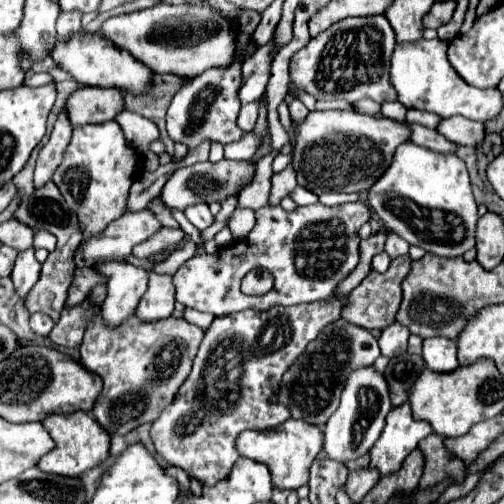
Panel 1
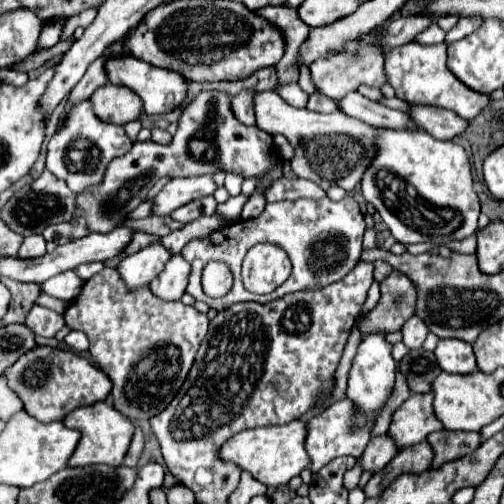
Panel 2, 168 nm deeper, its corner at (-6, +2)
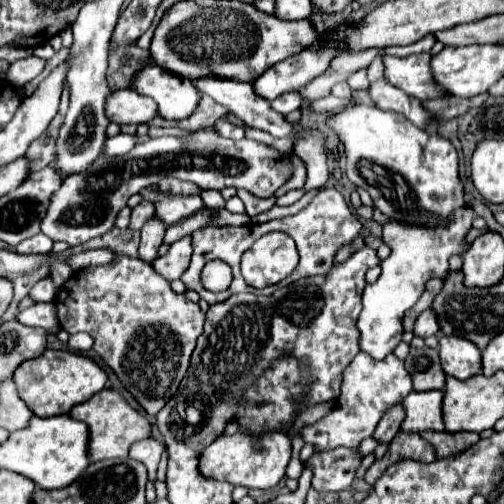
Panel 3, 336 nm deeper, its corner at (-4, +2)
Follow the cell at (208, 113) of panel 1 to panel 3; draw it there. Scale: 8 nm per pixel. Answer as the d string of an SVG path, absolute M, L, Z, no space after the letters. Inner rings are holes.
M198 130L192 132L190 138L162 136L154 142L134 146L124 156L100 156L84 172L66 176L58 194L52 196L40 228L52 240L64 240L70 246L84 244L114 226L116 214L126 206L132 194L158 184L164 176L194 182L200 190L232 186L244 188L258 198L268 198L292 176L292 160L290 154L278 152L266 144L248 138L230 142L228 138L220 138L214 130Z

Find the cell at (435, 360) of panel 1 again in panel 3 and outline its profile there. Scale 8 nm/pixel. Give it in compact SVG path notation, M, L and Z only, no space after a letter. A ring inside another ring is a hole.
M440 336L440 362L448 376L466 380L482 370L480 350L466 338Z

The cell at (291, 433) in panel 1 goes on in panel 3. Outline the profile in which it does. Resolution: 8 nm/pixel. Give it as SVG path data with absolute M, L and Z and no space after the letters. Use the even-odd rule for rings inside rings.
M274 432L264 436L260 442L252 442L246 434L234 434L234 436L218 436L198 460L198 470L206 478L224 480L232 486L244 486L248 490L252 488L274 488L280 484L280 480L286 474L286 466L290 462L292 442L286 436L286 432Z

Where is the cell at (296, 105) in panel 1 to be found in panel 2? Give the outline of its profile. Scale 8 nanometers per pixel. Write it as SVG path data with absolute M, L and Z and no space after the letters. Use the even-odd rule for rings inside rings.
M298 84L282 86L282 88L278 88L278 94L294 108L304 108L308 104L308 94Z

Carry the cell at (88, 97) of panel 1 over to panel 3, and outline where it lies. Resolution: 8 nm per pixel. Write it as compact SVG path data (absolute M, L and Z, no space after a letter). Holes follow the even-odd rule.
M132 88L114 90L106 102L106 116L116 124L148 124L156 114L156 102Z

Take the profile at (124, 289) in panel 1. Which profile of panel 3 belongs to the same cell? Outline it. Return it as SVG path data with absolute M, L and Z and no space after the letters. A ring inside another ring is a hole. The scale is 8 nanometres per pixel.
M152 216L144 226L142 226L142 242L140 242L140 258L146 262L152 262L156 258L156 252L162 244L164 238L164 222L156 216Z

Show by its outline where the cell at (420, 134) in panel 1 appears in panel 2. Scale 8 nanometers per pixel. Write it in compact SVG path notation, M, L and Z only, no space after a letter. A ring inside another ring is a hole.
M360 92L346 94L346 96L340 100L340 108L342 108L342 112L346 112L348 116L360 118L362 122L368 122L370 126L376 126L376 128L420 130L420 128L416 126L416 122L414 122L406 112L392 110L392 108L386 108L386 106L382 106L382 104L378 104L378 102L372 102L372 100L368 100L366 96L362 96Z

